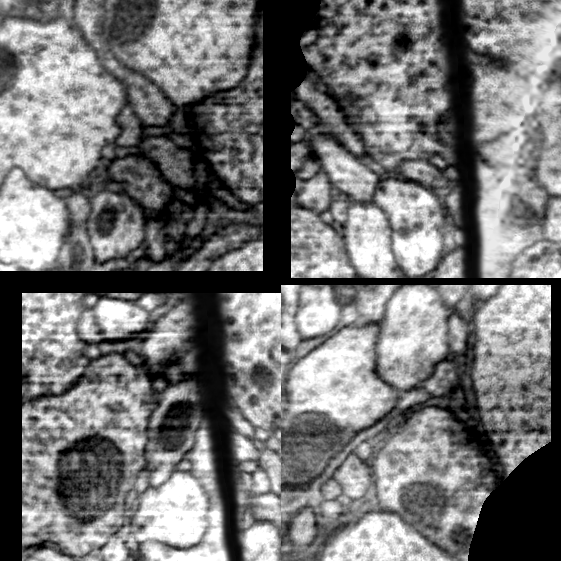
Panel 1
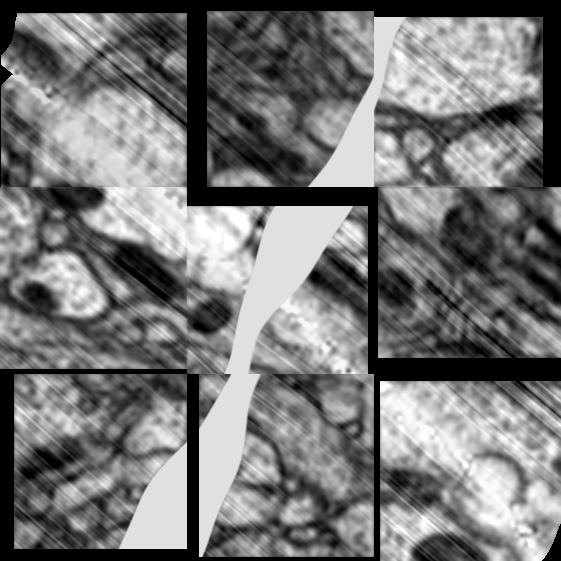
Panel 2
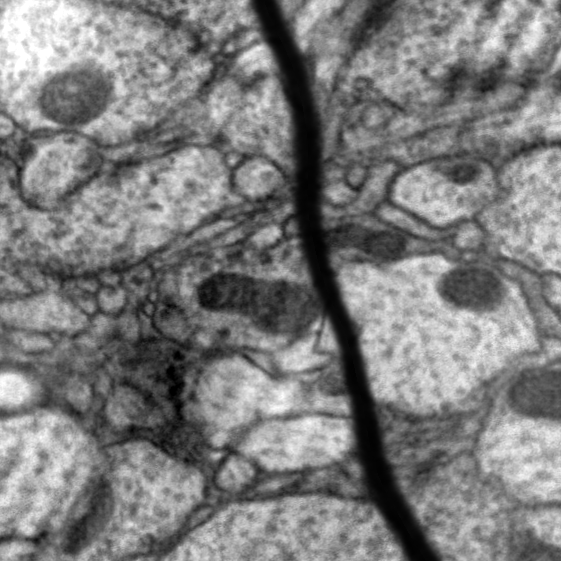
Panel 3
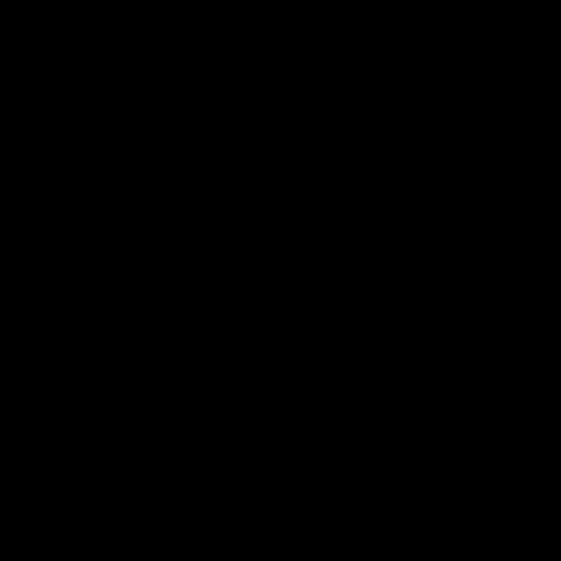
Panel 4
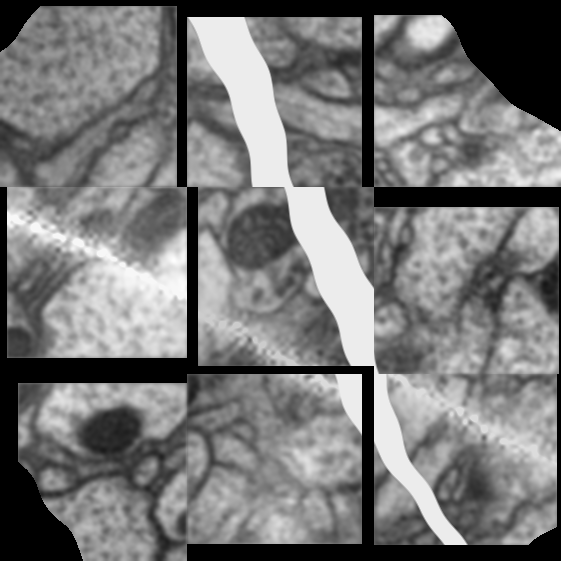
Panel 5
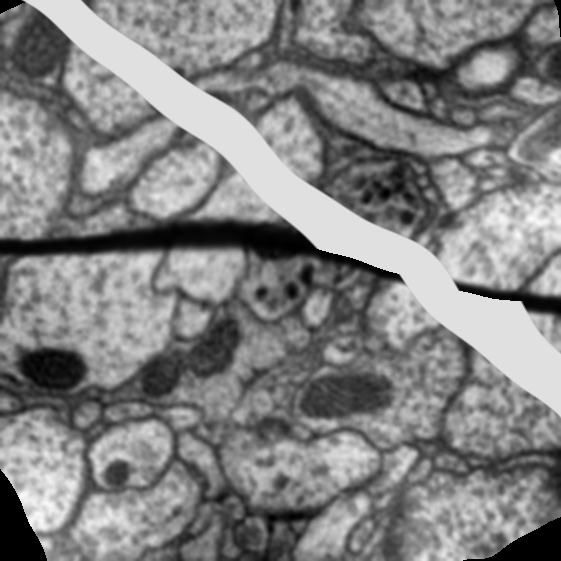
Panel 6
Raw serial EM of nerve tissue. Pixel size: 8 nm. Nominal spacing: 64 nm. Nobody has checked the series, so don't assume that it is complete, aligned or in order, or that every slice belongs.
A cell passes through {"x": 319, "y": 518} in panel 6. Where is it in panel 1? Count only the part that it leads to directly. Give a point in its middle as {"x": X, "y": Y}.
{"x": 367, "y": 239}

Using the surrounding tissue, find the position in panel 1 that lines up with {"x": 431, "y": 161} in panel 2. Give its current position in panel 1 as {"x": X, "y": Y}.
{"x": 421, "y": 397}

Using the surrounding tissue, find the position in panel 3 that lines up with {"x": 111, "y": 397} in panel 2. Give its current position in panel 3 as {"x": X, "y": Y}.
{"x": 346, "y": 102}

